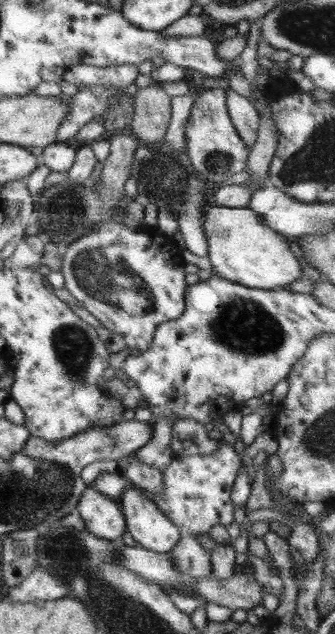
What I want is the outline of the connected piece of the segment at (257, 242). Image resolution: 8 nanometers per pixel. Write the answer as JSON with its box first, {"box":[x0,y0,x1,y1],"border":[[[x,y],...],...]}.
{"box":[203,200,303,290],"border":[[[209,200],[205,208],[203,228],[209,251],[208,259],[221,278],[246,287],[276,290],[284,289],[301,277],[303,272],[301,261],[290,251],[288,241],[284,239],[284,236],[270,229],[263,222],[263,217],[252,209],[248,207],[222,207]]]}

